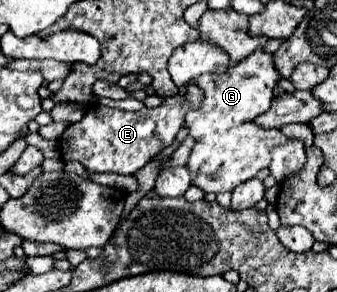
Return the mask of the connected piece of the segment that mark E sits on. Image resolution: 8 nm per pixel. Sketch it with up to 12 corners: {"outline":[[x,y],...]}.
{"outline":[[204,93],[130,113],[90,105],[60,137],[64,161],[134,175],[172,145]]}

